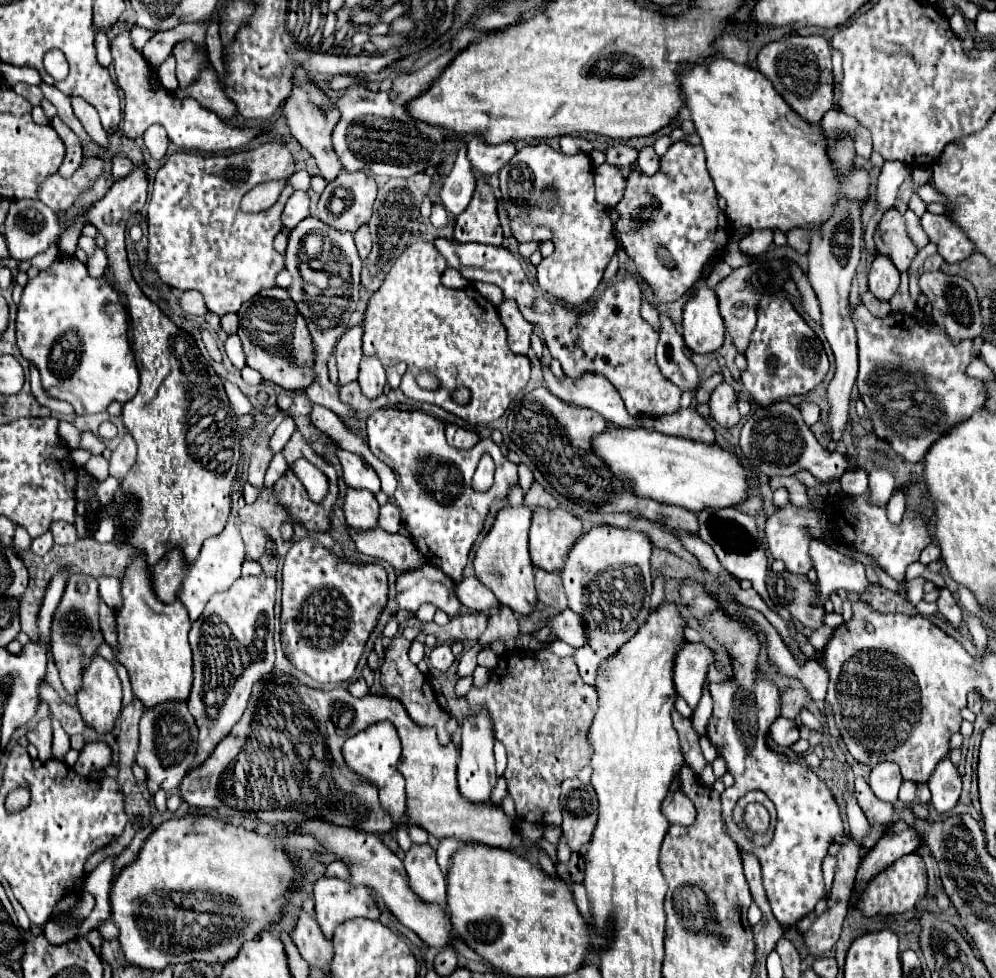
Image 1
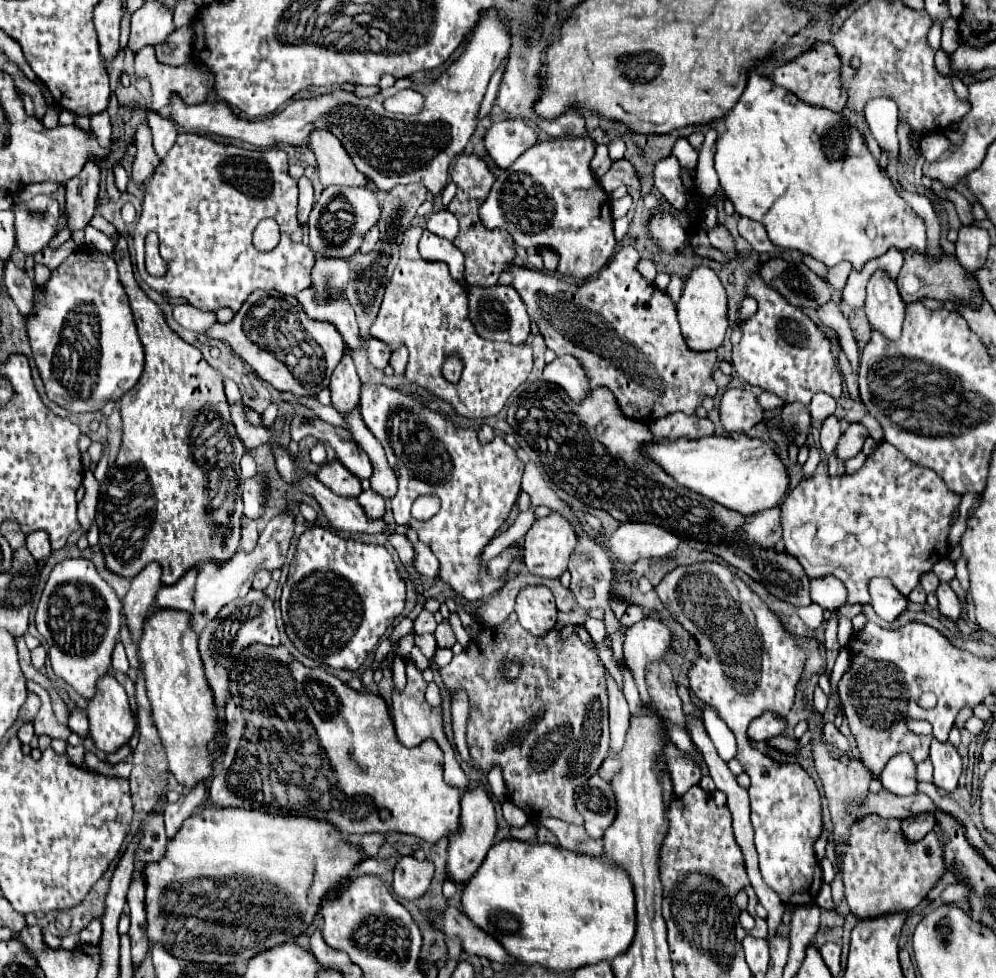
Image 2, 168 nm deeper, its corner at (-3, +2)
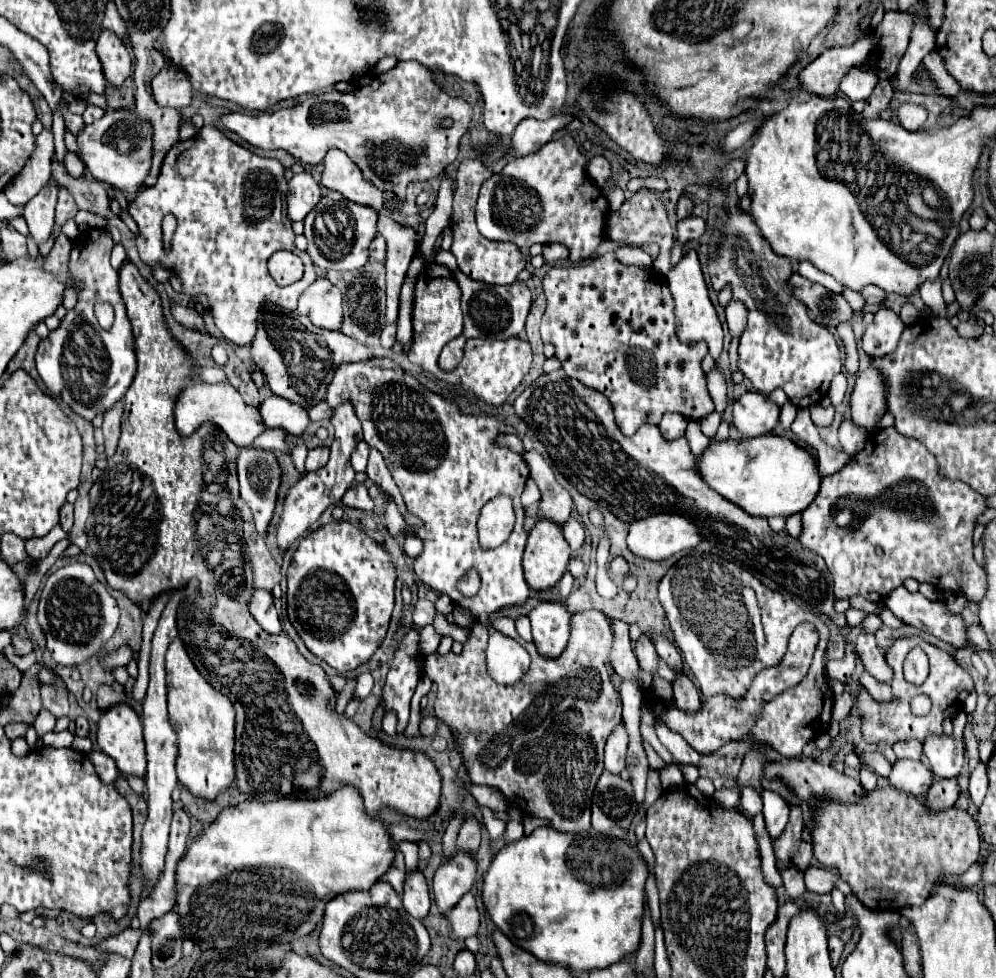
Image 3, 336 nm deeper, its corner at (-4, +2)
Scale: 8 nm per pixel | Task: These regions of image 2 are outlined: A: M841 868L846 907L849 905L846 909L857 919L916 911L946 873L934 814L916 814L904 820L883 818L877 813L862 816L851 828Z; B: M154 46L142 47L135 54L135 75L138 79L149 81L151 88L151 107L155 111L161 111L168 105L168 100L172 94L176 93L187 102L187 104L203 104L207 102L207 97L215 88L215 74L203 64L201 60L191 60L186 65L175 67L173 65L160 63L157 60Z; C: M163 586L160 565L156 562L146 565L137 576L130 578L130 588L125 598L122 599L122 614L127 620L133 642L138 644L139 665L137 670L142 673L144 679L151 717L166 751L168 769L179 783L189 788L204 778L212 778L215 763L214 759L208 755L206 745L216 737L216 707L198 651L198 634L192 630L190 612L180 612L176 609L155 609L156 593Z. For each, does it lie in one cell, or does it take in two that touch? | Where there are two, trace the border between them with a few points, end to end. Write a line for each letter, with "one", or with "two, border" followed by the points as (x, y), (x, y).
A: two, border (902, 820), (900, 831), (909, 841), (922, 839), (932, 829), (935, 829)
B: one
C: two, border (155, 609), (143, 622), (138, 644)

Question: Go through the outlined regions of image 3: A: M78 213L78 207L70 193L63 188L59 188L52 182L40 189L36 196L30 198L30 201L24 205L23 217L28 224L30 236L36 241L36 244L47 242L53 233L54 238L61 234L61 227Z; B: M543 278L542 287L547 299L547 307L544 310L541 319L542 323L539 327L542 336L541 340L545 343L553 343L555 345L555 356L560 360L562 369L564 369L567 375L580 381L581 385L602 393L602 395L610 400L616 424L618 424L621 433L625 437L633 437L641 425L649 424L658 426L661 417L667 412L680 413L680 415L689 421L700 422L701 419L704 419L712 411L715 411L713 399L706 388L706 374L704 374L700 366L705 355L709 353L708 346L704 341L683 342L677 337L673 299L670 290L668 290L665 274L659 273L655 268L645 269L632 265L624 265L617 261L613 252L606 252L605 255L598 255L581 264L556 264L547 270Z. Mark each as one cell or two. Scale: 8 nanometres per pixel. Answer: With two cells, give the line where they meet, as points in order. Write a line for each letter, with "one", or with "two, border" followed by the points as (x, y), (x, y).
A: two, border (59, 188), (54, 210), (53, 232)
B: one

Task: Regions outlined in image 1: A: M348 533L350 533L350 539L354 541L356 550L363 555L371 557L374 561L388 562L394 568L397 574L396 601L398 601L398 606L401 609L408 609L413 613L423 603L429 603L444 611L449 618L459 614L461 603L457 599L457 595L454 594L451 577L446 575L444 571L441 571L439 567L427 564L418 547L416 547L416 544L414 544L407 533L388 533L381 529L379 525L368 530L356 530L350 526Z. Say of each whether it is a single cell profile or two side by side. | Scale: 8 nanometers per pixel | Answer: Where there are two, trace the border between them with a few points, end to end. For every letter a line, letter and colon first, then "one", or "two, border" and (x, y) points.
A: two, border (425, 563), (417, 567), (409, 567), (397, 574)

